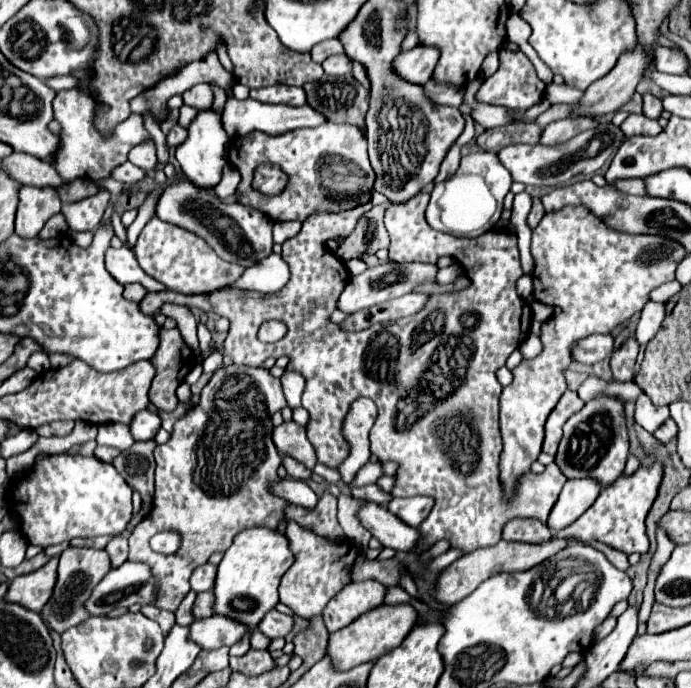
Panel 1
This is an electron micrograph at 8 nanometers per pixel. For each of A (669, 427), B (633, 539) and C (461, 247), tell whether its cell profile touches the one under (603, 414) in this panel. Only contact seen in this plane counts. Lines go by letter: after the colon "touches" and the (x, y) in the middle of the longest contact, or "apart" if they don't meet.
A: apart
B: touches (613, 482)
C: touches (561, 471)

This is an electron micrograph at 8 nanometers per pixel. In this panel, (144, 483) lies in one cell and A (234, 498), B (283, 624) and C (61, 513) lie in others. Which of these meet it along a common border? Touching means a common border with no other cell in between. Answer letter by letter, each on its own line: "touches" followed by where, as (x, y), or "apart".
A: touches (154, 474)
B: apart
C: touches (121, 476)

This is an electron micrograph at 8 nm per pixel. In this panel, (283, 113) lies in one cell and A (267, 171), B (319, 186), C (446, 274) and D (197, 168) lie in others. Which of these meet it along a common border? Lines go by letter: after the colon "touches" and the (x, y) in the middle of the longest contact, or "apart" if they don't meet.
A: apart
B: touches (282, 133)
C: apart
D: touches (224, 127)

